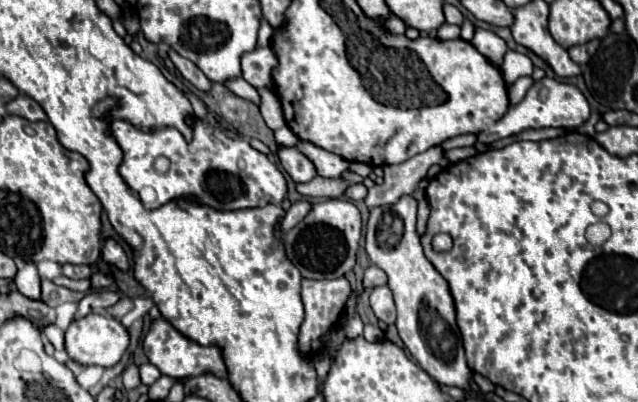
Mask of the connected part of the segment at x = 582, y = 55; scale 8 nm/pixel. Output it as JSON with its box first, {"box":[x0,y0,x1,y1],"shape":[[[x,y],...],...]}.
{"box":[568,45,588,65],"shape":[[[574,45],[574,47],[568,49],[568,53],[570,53],[572,61],[576,61],[580,65],[584,65],[588,61],[588,49],[586,49],[586,45]]]}

